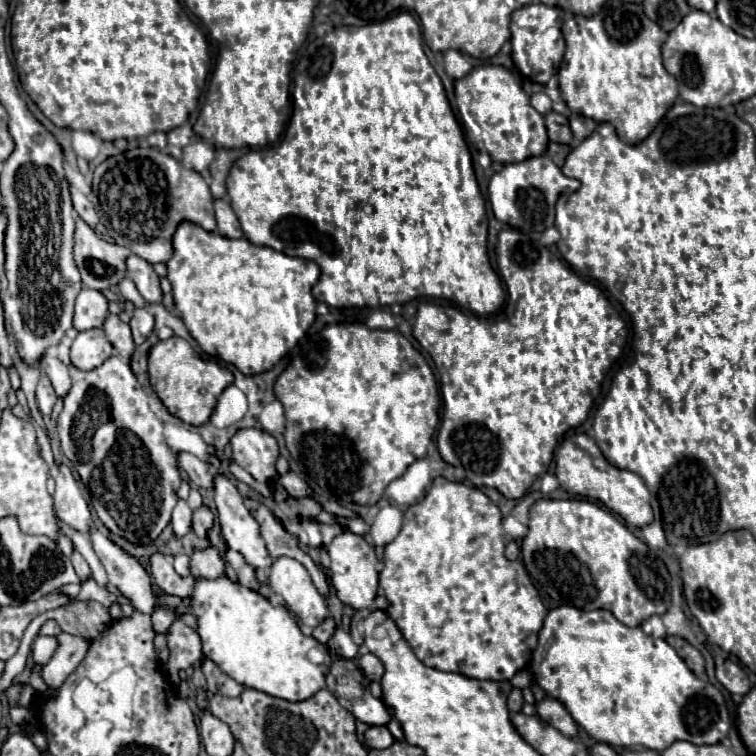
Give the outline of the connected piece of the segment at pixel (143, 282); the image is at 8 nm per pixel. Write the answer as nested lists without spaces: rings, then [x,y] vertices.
[[[131,255],[127,259],[127,277],[137,285],[147,303],[161,303],[163,291],[159,287],[159,275],[155,273],[151,263],[137,255]]]

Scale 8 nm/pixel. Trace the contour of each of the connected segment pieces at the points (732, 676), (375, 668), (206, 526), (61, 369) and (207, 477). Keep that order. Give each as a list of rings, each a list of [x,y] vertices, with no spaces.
[[[727,659],[716,666],[716,678],[729,691],[737,695],[745,695],[751,689],[747,675],[738,663]]]
[[[363,653],[361,659],[359,659],[359,665],[361,665],[361,669],[363,669],[363,673],[365,673],[365,677],[367,677],[369,681],[381,681],[385,669],[383,669],[381,661],[379,661],[375,655]]]
[[[199,507],[195,513],[193,513],[193,529],[199,537],[207,537],[207,531],[211,529],[213,525],[213,511],[207,509],[207,507]]]
[[[43,355],[41,363],[39,363],[41,371],[51,379],[53,387],[55,387],[55,393],[59,397],[65,397],[67,391],[71,389],[71,377],[69,377],[69,369],[55,357],[55,355]]]
[[[181,453],[179,455],[179,467],[187,473],[189,481],[197,487],[211,489],[213,487],[213,473],[209,471],[209,465],[201,459],[197,459],[191,453]]]

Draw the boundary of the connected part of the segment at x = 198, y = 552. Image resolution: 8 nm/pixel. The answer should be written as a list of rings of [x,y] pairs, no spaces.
[[[207,547],[207,549],[195,549],[191,553],[191,563],[189,563],[189,575],[193,577],[207,577],[215,579],[221,577],[223,561],[221,561],[221,551],[217,547]]]

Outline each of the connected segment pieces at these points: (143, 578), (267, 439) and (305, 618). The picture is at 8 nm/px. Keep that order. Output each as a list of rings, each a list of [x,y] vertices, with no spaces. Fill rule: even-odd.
[[[95,529],[89,533],[89,539],[109,575],[109,583],[131,601],[135,611],[151,613],[155,607],[155,597],[151,591],[151,577],[143,565]]]
[[[239,429],[231,437],[233,459],[259,483],[271,483],[277,479],[275,459],[279,447],[273,435],[263,429]]]
[[[279,557],[271,565],[269,585],[283,595],[287,609],[309,627],[317,627],[327,615],[327,601],[315,589],[309,571],[291,557]]]

